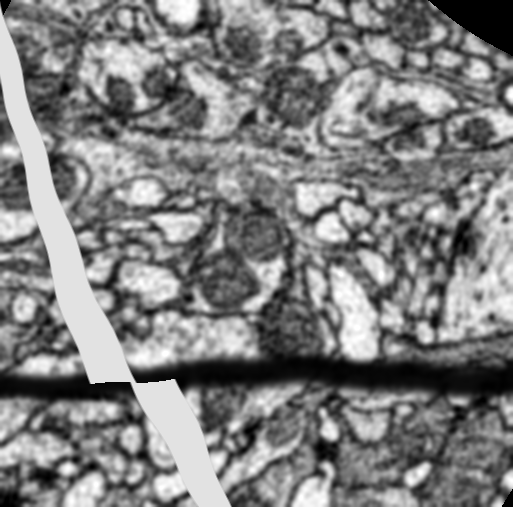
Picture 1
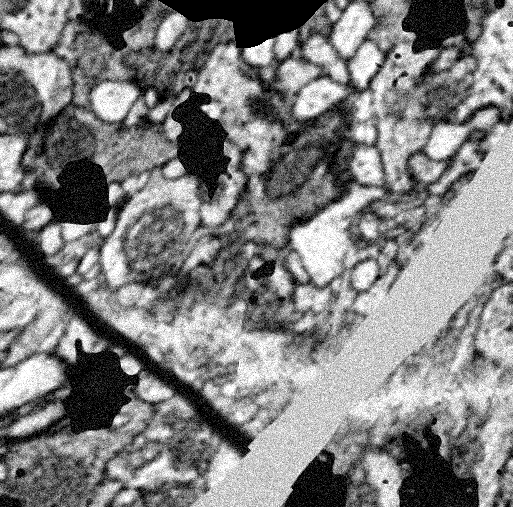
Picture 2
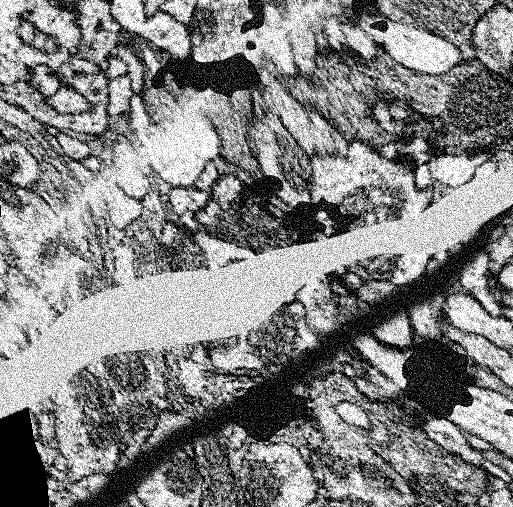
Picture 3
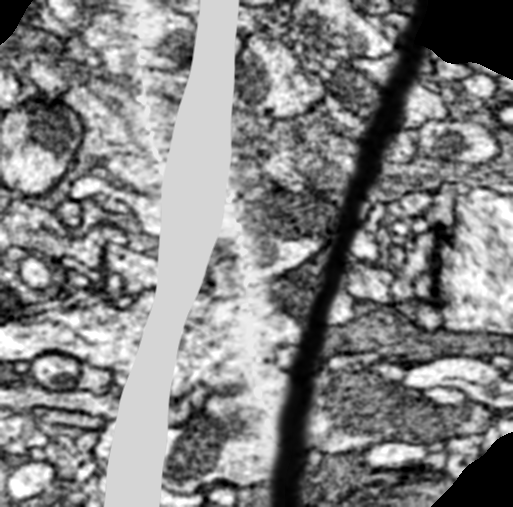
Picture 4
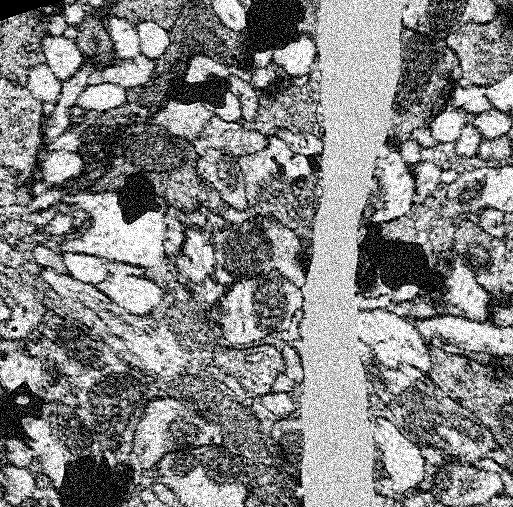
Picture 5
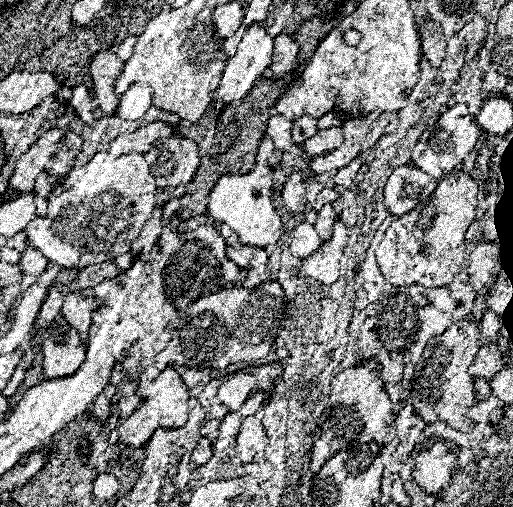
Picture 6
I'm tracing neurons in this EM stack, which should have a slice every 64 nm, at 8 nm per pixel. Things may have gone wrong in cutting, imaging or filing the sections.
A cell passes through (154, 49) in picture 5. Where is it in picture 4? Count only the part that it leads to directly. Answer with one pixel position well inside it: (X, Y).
(387, 456)

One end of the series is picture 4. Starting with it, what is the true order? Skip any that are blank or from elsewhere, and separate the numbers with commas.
4, 1, 6, 3, 2, 5

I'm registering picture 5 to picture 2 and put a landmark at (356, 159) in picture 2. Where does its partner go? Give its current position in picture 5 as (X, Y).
(66, 160)

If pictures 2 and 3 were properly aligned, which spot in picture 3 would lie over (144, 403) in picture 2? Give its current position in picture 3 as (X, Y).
(325, 389)

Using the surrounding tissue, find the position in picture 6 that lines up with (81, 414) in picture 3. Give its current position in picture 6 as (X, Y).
(446, 376)

